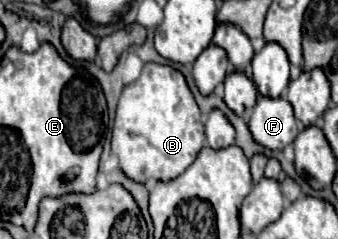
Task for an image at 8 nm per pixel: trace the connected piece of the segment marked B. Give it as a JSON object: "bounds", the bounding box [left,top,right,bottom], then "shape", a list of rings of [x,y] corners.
{"bounds":[111,64,205,182],"shape":[[[145,64],[143,72],[137,82],[123,88],[119,104],[117,104],[117,116],[113,126],[113,138],[111,138],[111,152],[119,158],[121,172],[131,178],[133,182],[149,182],[149,180],[161,180],[169,182],[181,176],[197,158],[197,154],[203,148],[205,132],[201,124],[201,112],[195,104],[195,98],[183,78],[181,72],[161,66],[161,64]]]}

